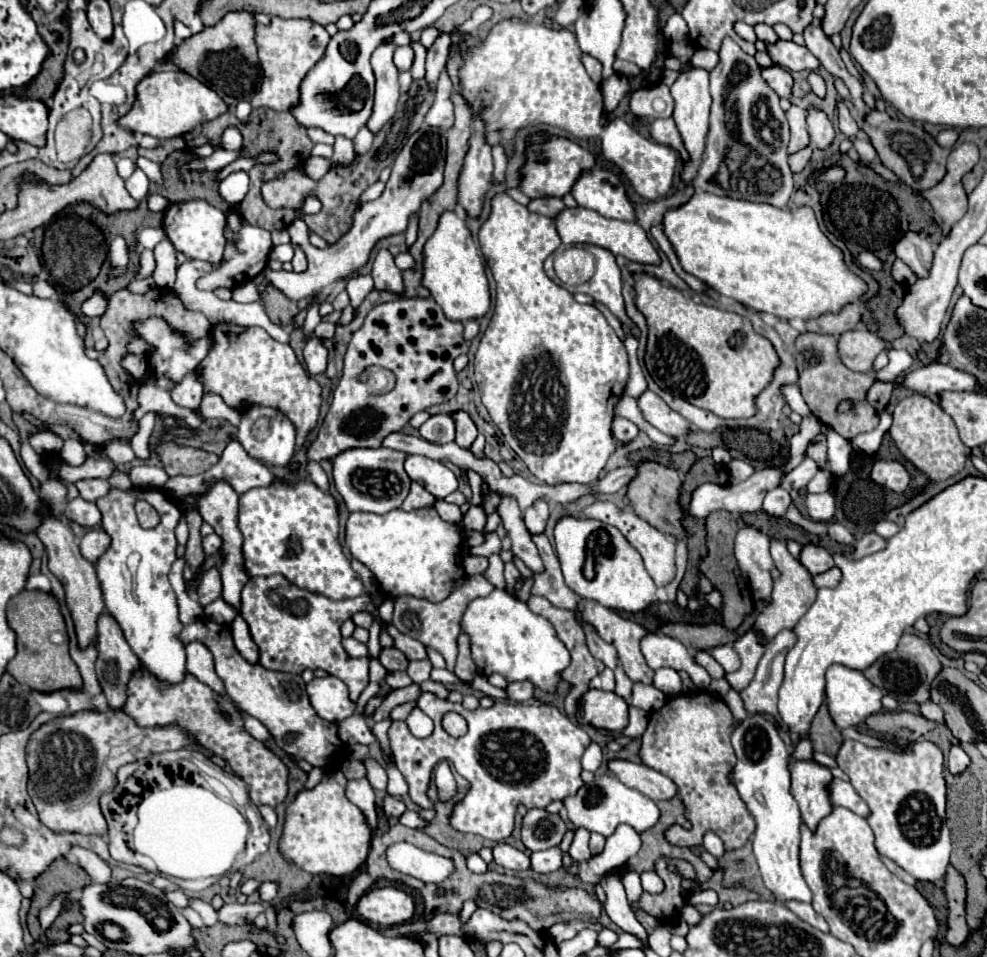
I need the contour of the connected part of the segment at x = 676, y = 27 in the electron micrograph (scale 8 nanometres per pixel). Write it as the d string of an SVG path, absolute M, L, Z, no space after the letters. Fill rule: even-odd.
M675 12L666 22L663 28L663 36L666 41L674 42L688 38L688 27L681 14Z

